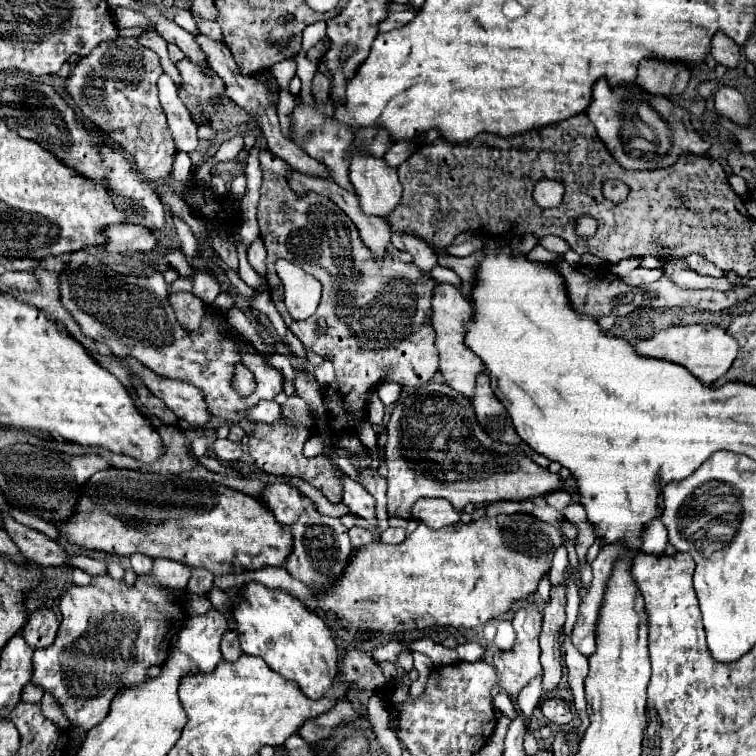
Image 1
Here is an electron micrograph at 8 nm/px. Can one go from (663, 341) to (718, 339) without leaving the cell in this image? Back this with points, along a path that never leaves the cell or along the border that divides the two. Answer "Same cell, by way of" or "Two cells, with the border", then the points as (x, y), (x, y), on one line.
Same cell, by way of (668, 340), (680, 339)

